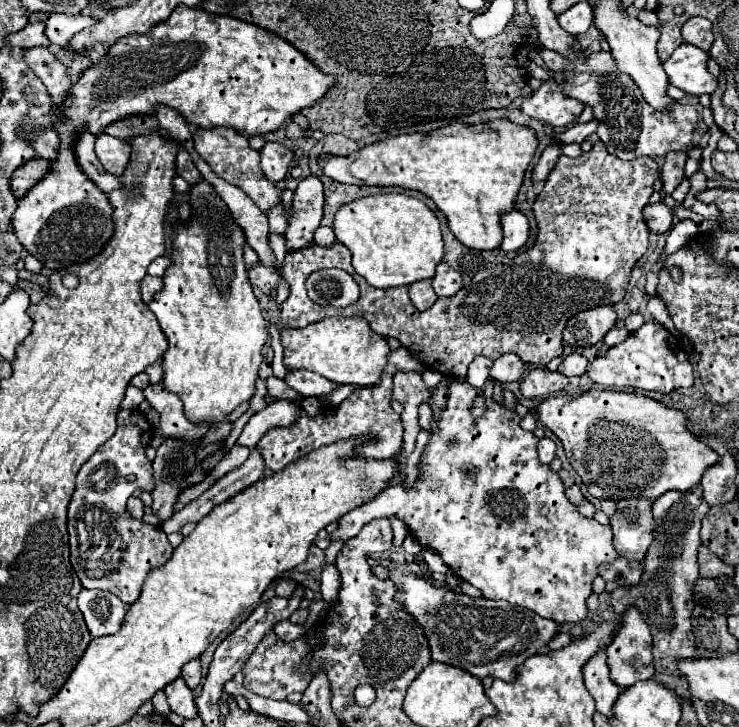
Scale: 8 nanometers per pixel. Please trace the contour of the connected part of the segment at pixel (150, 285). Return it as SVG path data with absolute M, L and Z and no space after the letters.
M147 275L147 277L143 279L143 283L141 283L143 301L149 303L151 297L153 297L155 293L159 293L161 289L163 289L163 279L161 279L161 277L151 277L151 275Z

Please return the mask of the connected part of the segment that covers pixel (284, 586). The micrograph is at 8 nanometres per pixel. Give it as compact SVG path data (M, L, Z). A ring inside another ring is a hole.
M281 579L279 583L277 583L277 587L275 587L275 591L277 591L277 595L279 597L289 597L289 595L293 595L295 593L295 589L299 587L299 583L297 581L293 581L293 579Z

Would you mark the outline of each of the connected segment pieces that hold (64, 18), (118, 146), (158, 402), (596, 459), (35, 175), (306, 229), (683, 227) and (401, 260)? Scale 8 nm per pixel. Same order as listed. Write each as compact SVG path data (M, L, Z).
M31 13L29 23L41 21L45 25L45 35L55 47L67 47L69 39L83 31L85 27L95 23L95 17L79 13L79 15L63 15L63 13Z
M99 135L95 141L95 153L101 161L103 169L115 177L119 177L129 161L129 143L119 141L111 135Z
M163 383L147 387L143 395L149 405L160 413L157 431L164 437L199 441L207 433L207 425L195 425L185 417L183 403L175 397L175 393L163 391Z
M591 389L577 397L547 397L541 405L537 405L539 419L545 427L549 427L563 443L565 455L571 467L579 473L587 491L597 499L629 499L643 497L655 501L669 489L675 491L691 491L701 483L703 473L721 461L721 455L715 453L701 435L695 435L689 427L689 419L683 411L667 407L661 401L655 401L637 393L615 393L615 391L599 391Z
M33 159L31 163L19 167L19 171L11 177L11 191L15 191L15 197L21 199L31 187L35 187L49 173L49 167L51 163L45 159Z
M309 175L305 177L299 187L295 189L293 199L293 217L289 219L289 227L283 233L287 239L287 251L297 251L307 243L313 243L313 233L321 223L323 217L323 183Z
M691 219L679 221L667 235L667 245L665 245L665 257L671 255L673 251L677 251L679 247L683 247L689 239L693 239L697 235L697 225Z
M383 193L361 197L353 203L343 205L333 223L333 231L337 241L345 243L347 249L353 253L353 269L367 279L373 287L399 287L411 285L421 279L429 279L435 275L437 263L443 259L443 239L441 239L441 223L439 217L419 199L403 195L403 193Z

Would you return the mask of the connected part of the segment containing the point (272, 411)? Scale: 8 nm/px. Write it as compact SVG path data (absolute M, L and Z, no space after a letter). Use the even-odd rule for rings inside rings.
M277 401L267 405L265 409L257 411L245 425L243 433L237 439L237 445L245 445L253 449L259 439L271 429L271 427L287 427L291 421L295 421L295 415L299 415L299 405L289 401Z

